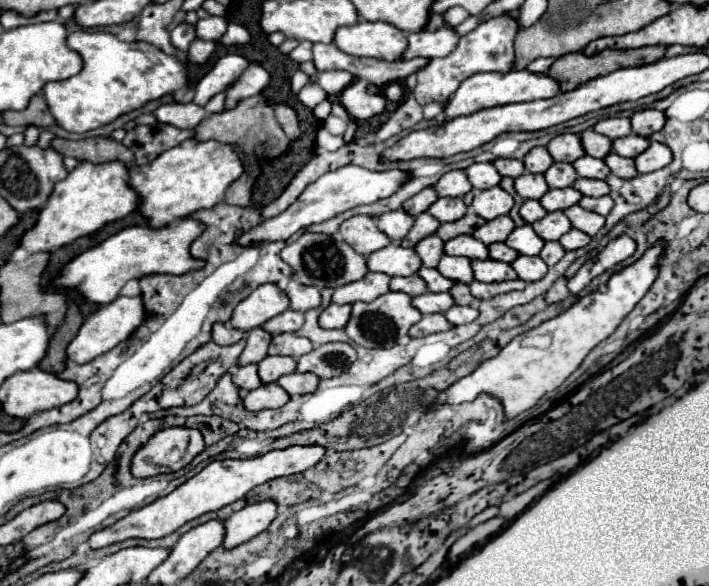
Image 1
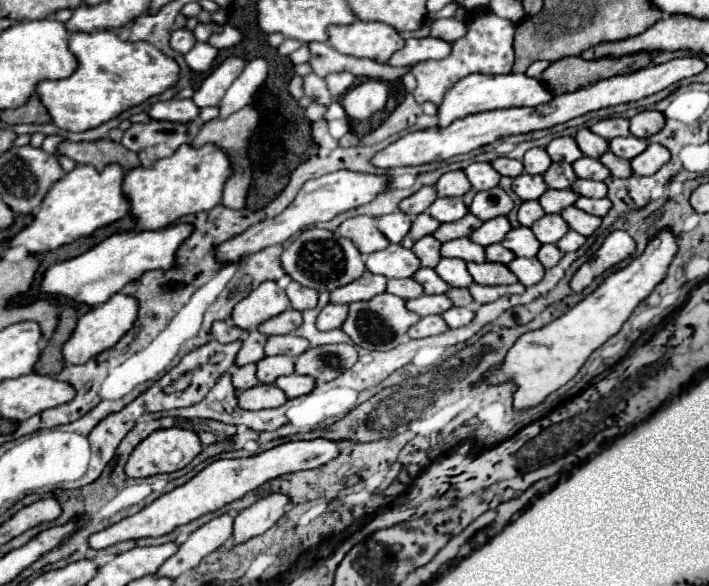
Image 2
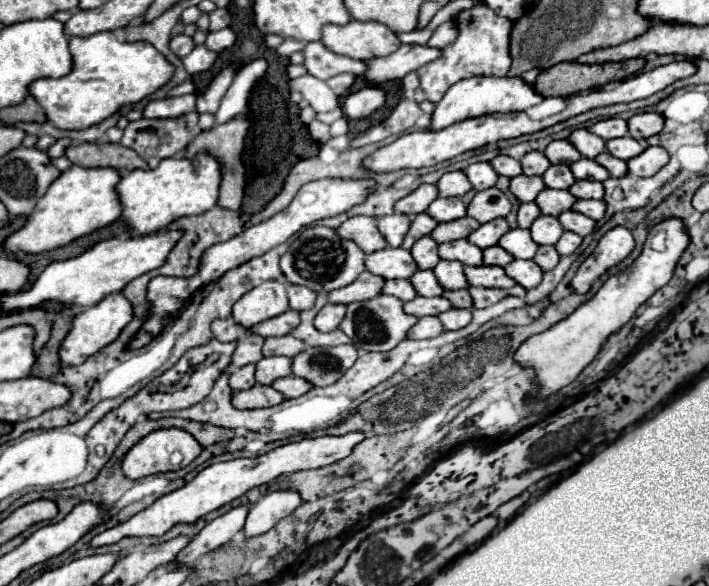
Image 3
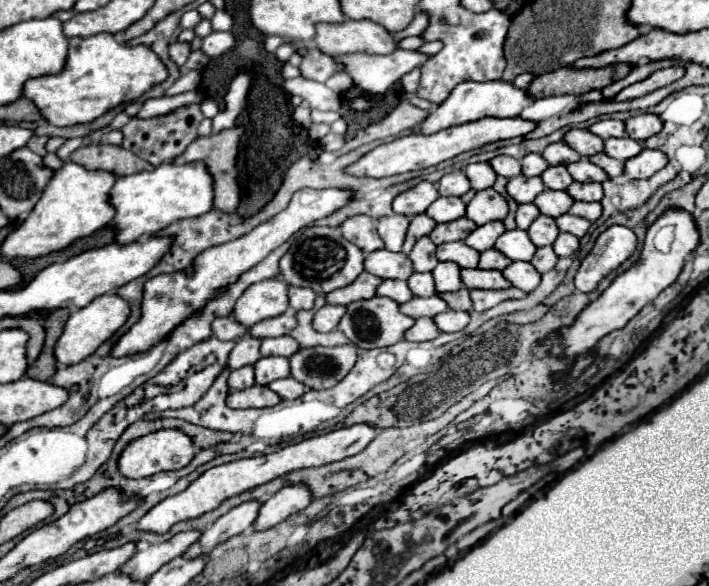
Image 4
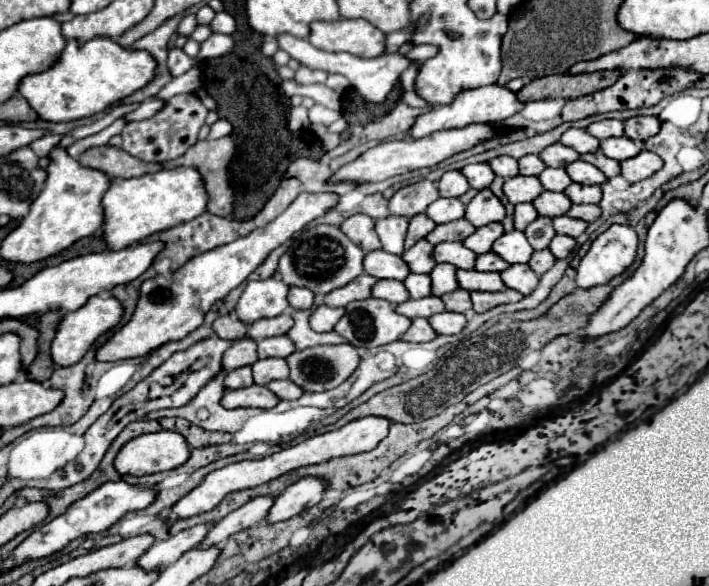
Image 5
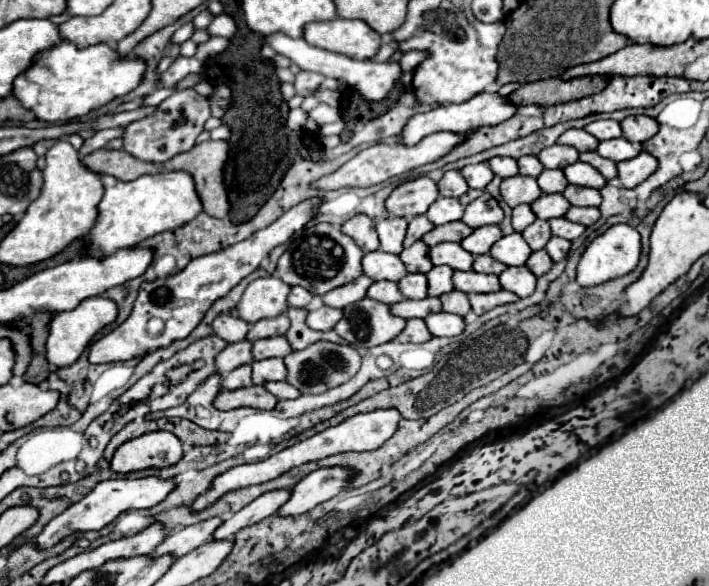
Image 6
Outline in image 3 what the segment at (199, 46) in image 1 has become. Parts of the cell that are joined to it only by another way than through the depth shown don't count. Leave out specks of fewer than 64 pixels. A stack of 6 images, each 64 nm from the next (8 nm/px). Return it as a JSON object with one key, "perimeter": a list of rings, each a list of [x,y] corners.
{"perimeter":[[[196,46],[184,60],[184,68],[188,74],[196,74],[196,72],[204,72],[208,70],[216,60],[216,54],[210,52],[206,46]]]}

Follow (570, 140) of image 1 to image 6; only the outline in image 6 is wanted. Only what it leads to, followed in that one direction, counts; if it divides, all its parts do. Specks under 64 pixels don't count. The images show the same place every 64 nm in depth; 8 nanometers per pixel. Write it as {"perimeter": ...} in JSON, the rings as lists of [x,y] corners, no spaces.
{"perimeter":[[[554,144],[544,148],[538,154],[538,160],[542,162],[544,168],[566,168],[568,164],[578,162],[578,152],[570,146],[562,146],[562,144]]]}

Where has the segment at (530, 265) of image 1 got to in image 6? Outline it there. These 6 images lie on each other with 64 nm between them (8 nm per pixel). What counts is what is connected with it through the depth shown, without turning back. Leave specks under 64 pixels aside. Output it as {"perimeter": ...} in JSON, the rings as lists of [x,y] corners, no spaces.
{"perimeter":[[[512,266],[506,268],[500,276],[500,286],[508,292],[518,294],[520,298],[526,298],[536,288],[536,276],[526,266]]]}

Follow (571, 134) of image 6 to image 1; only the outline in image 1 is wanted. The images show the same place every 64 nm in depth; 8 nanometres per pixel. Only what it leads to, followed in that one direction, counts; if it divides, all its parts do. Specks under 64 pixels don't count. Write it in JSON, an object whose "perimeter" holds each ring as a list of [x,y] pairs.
{"perimeter":[[[590,128],[580,132],[580,142],[582,142],[584,152],[588,156],[594,156],[594,158],[604,158],[612,150],[612,140],[590,130]]]}

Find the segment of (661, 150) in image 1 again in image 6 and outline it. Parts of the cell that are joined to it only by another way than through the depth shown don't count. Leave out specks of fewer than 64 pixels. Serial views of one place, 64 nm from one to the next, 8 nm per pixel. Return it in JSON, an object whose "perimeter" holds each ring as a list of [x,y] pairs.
{"perimeter":[[[640,152],[636,158],[618,162],[616,168],[618,168],[618,180],[620,180],[620,184],[624,188],[634,188],[640,182],[644,182],[650,174],[656,172],[658,160],[654,156],[650,156],[648,152]]]}

